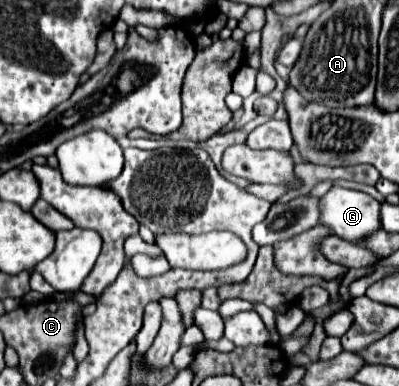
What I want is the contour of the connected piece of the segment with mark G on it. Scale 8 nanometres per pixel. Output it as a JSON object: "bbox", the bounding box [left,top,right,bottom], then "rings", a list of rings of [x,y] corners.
{"bbox":[318,187,380,243],"rings":[[[332,187],[318,207],[318,223],[350,243],[360,243],[368,233],[380,229],[380,203],[362,191]]]}

